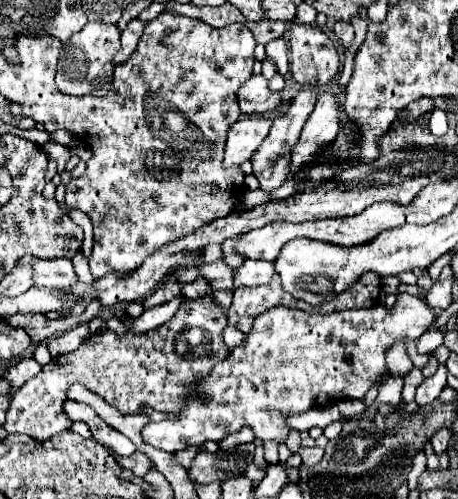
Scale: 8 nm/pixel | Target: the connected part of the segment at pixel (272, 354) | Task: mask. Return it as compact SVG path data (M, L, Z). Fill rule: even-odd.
M399 295L397 303L387 309L385 305L375 305L369 309L351 309L339 313L303 313L297 309L273 307L255 319L253 331L245 335L245 345L231 351L229 357L215 365L213 373L201 381L201 385L191 393L177 421L161 421L147 423L141 431L145 443L177 453L191 445L201 445L205 441L221 441L229 433L237 433L241 427L253 427L255 437L267 441L285 441L291 431L285 425L285 415L305 413L313 407L327 405L337 399L359 399L363 397L387 371L385 369L385 351L405 337L417 339L421 333L433 323L435 313L425 305L423 299L415 295ZM199 393L209 395L207 401L201 399Z

